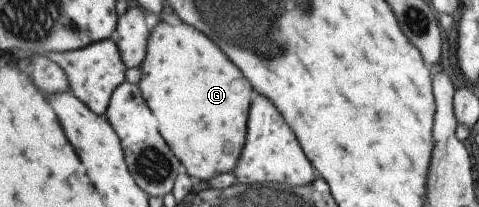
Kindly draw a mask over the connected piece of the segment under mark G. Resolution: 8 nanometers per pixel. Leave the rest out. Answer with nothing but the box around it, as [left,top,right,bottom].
[139,21,257,183]

